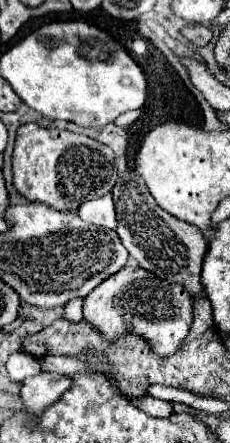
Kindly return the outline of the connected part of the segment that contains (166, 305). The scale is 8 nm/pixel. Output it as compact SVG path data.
M124 267L124 271L118 271L88 295L84 301L84 319L88 319L92 329L100 331L108 343L124 335L140 335L150 343L156 355L170 357L180 351L188 337L192 327L192 305L192 295L180 283L170 285L142 267Z

